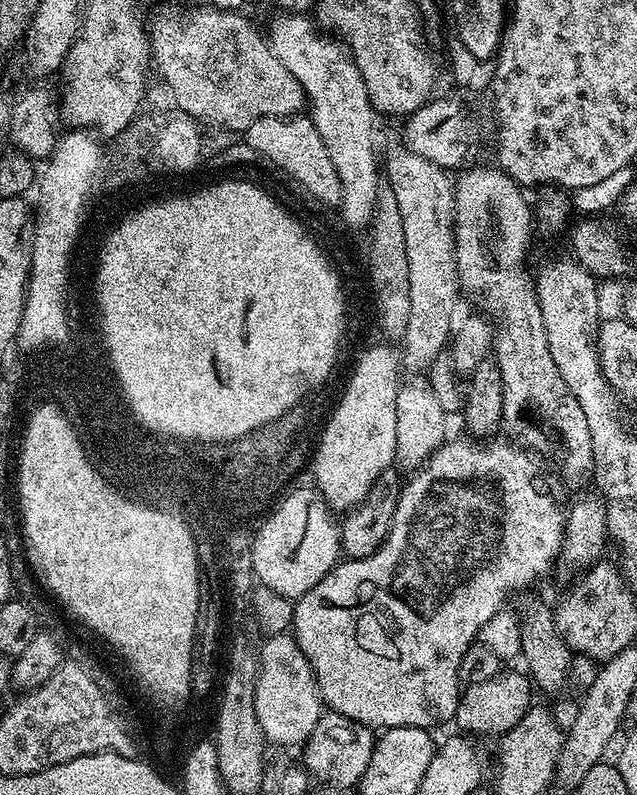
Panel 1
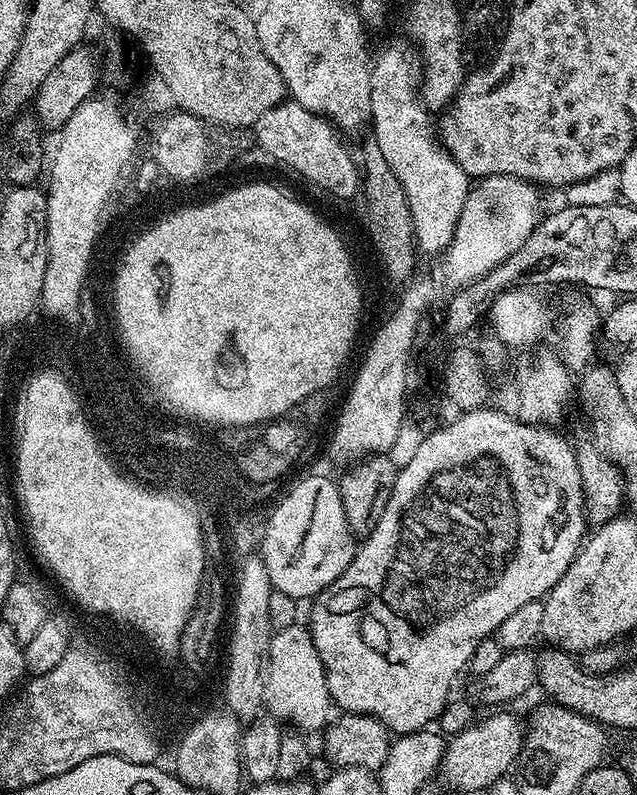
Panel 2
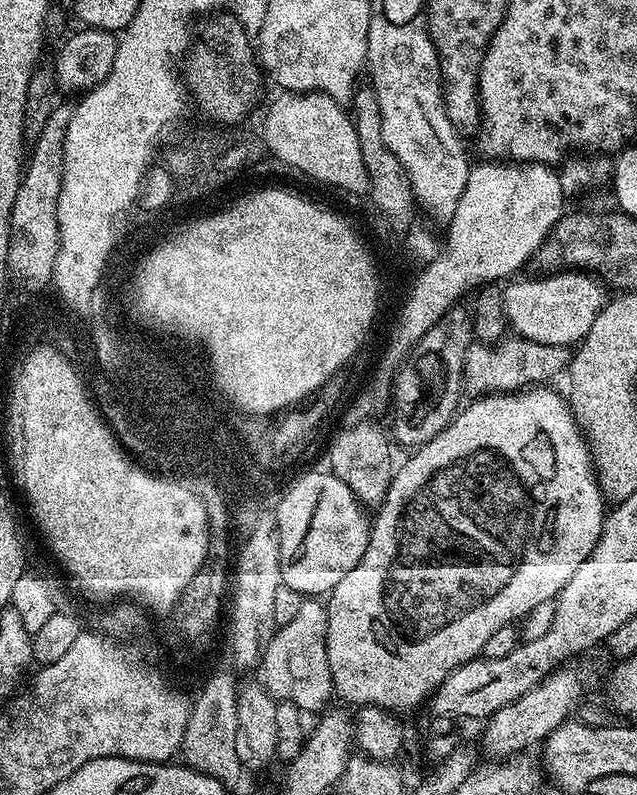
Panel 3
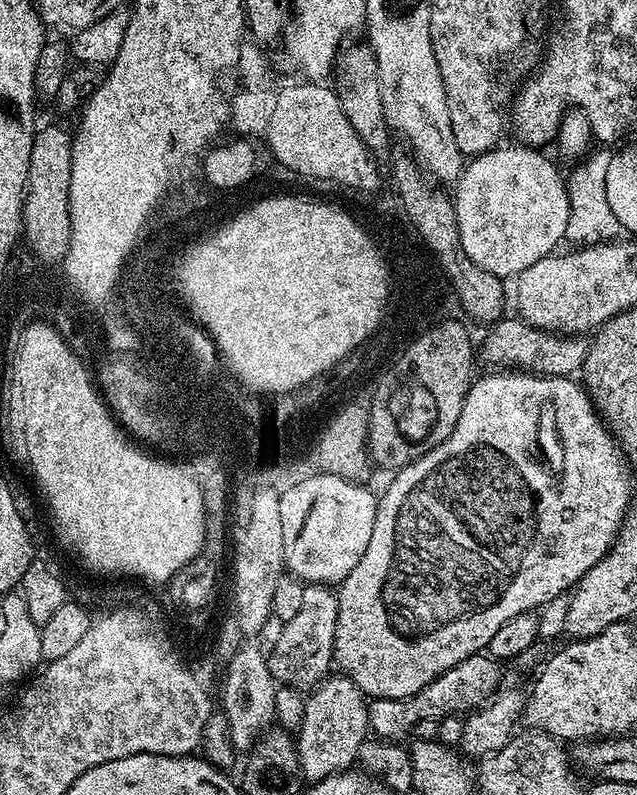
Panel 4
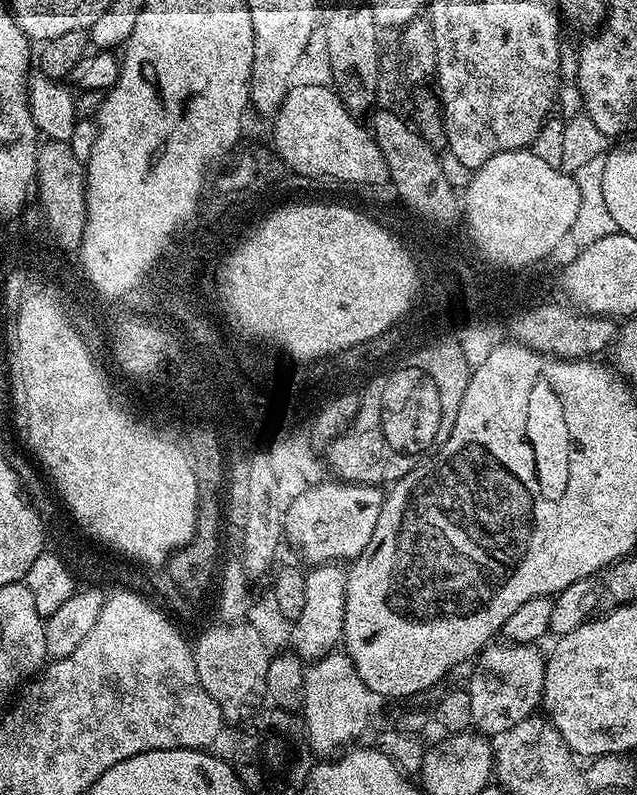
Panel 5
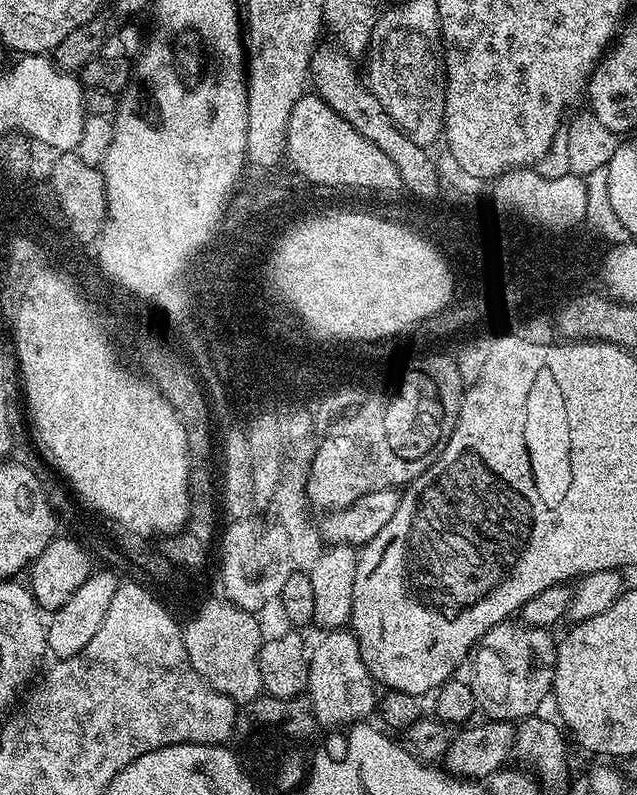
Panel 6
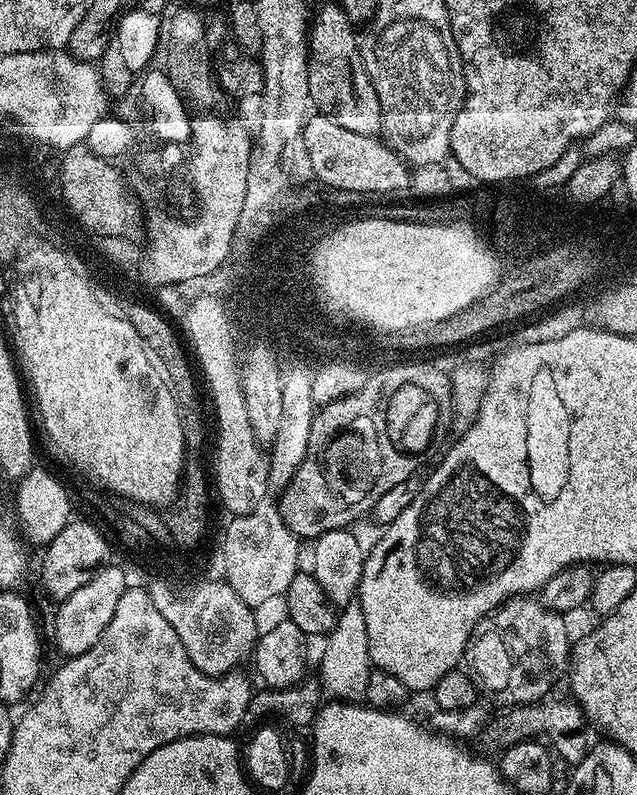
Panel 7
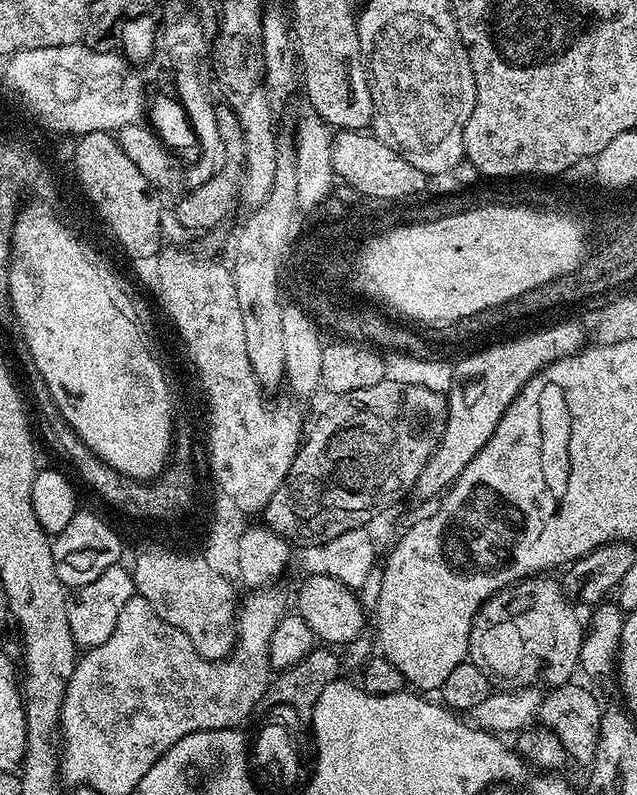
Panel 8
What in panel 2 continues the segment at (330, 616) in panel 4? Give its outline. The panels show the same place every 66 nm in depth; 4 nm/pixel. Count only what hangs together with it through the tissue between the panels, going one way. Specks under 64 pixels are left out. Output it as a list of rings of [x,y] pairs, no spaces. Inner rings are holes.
[[[303,623],[273,631],[268,651],[268,671],[264,677],[264,708],[277,721],[289,720],[301,733],[323,733],[334,719],[334,705],[322,658]]]

